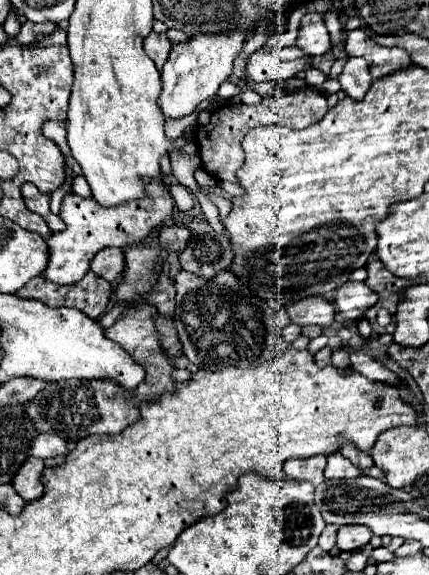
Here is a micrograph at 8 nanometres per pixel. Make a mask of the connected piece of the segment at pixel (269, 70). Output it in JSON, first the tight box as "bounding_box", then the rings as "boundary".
{"bounding_box":[244,47,310,83],"boundary":[[[262,47],[248,57],[244,75],[248,81],[254,83],[286,81],[294,77],[298,71],[306,71],[308,67],[310,67],[308,55],[304,51],[298,51],[298,47],[284,49]]]}

